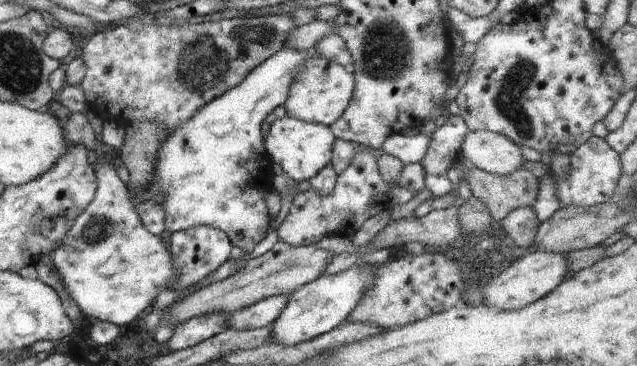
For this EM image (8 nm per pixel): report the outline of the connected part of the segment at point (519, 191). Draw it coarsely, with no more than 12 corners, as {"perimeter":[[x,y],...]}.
{"perimeter":[[475,166],[463,175],[499,224],[534,208],[538,178],[527,168],[507,176]]}

